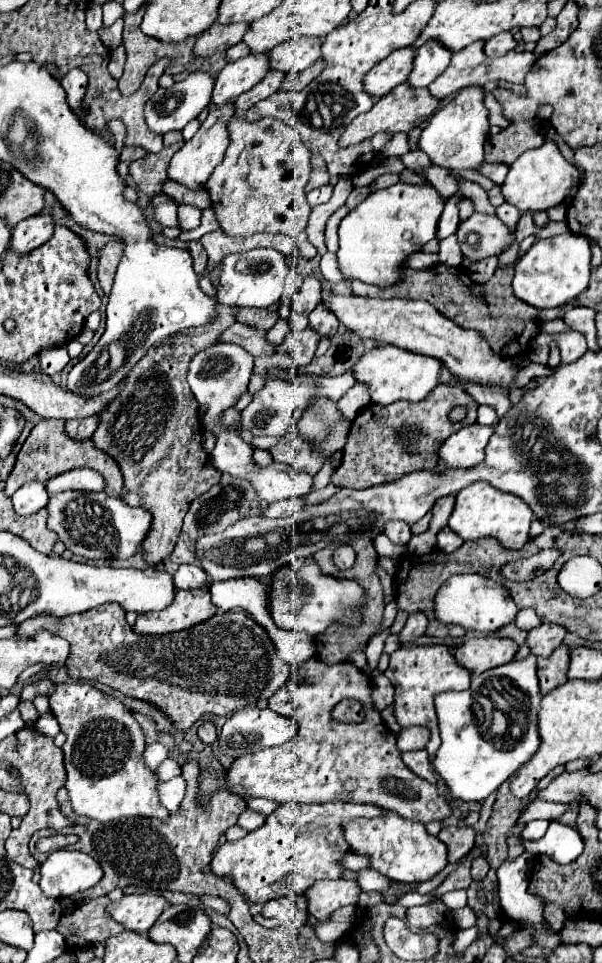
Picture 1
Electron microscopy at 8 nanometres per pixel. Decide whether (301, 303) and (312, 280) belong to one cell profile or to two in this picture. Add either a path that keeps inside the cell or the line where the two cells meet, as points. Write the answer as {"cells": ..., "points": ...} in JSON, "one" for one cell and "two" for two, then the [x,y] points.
{"cells":"one","points":[[310,292]]}

